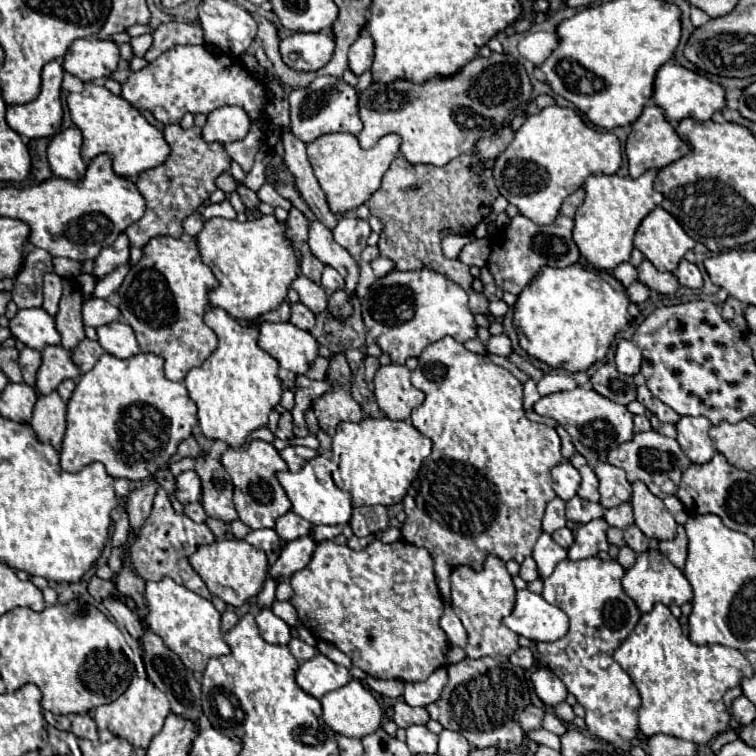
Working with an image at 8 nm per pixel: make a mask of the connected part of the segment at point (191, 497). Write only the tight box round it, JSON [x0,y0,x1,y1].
[175,471,201,503]

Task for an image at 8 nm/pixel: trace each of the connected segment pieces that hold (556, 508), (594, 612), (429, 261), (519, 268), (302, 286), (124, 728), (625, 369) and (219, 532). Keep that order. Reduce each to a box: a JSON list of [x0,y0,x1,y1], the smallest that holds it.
[[543,497,567,535],[537,557,641,749],[367,153,499,271],[487,215,581,295],[291,275,329,315],[93,677,171,749],[615,341,641,375],[205,519,229,539]]

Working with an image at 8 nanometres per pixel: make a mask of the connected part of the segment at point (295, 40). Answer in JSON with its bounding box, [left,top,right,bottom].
[281,33,335,71]

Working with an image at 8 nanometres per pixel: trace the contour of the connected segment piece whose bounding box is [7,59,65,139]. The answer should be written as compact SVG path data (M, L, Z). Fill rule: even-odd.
M55 59L43 67L41 93L35 101L25 105L7 107L7 123L19 135L29 139L51 137L61 129L63 105L61 105L61 81L63 81L63 61Z

